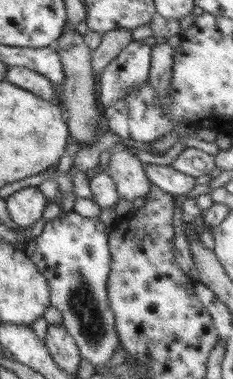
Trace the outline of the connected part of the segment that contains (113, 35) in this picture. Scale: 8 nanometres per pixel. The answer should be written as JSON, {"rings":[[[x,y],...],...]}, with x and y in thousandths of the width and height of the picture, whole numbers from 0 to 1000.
{"rings":[[[545,77],[472,79],[438,90],[429,119],[391,140],[391,169],[416,211],[438,185],[476,158],[502,153],[506,142],[567,106],[562,82]]]}

